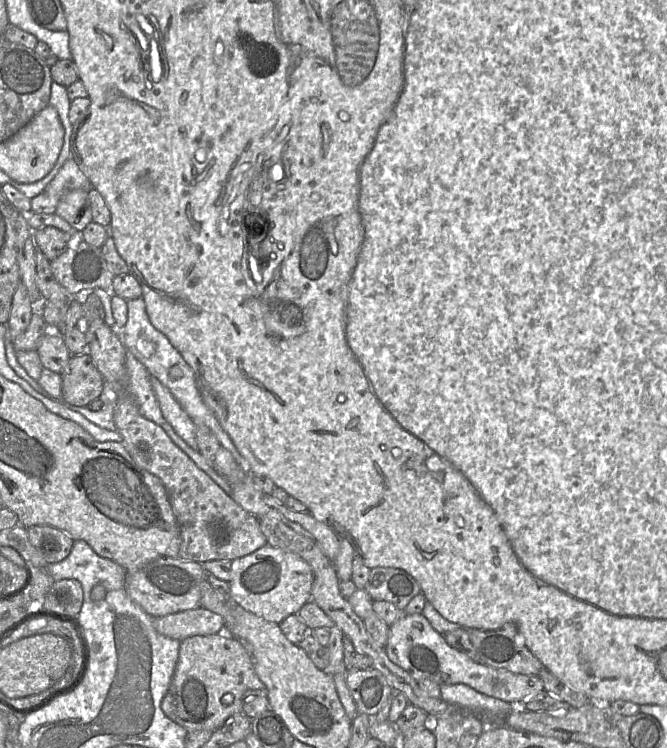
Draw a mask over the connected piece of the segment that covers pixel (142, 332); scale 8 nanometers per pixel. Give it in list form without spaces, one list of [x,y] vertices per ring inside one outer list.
[[[142,298],[127,300],[127,309],[127,322],[120,329],[120,340],[127,350],[145,366],[151,377],[157,378],[171,392],[194,425],[204,425],[209,428],[219,443],[232,454],[234,459],[242,457],[228,434],[222,429],[215,415],[201,399],[191,367],[170,343],[166,335],[157,330],[150,322],[144,300]]]

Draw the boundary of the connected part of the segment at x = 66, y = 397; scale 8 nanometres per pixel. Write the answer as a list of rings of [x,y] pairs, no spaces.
[[[90,354],[72,355],[62,376],[62,401],[69,405],[87,407],[104,390],[104,379]]]

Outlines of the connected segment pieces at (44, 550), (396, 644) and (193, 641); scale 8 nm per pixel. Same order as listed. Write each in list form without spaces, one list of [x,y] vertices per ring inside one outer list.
[[[35,525],[27,528],[31,544],[37,549],[47,563],[64,560],[71,552],[74,540],[58,528]]]
[[[404,613],[389,626],[385,650],[390,660],[407,671],[416,681],[430,680],[439,686],[465,684],[477,692],[511,705],[522,705],[524,701],[544,690],[543,682],[538,675],[514,674],[505,669],[474,662],[464,653],[451,647],[423,614]]]
[[[225,632],[197,635],[180,641],[175,671],[164,696],[164,714],[188,731],[214,732],[229,718],[242,713],[242,697],[248,690],[265,687],[255,672],[246,645]]]

